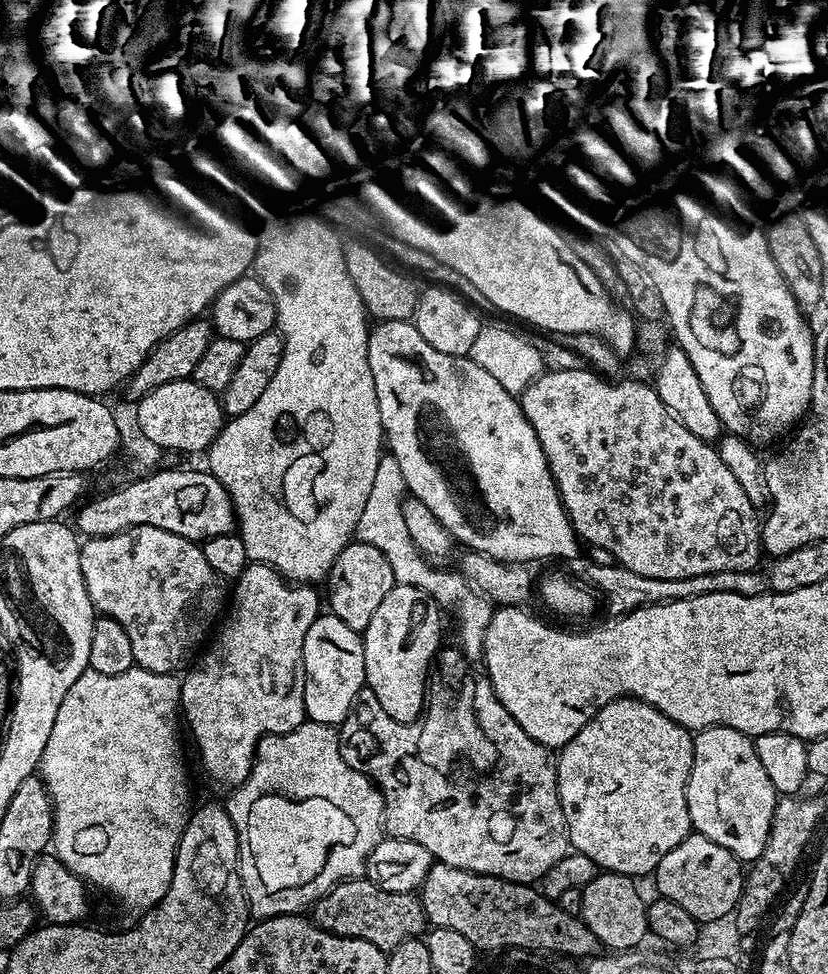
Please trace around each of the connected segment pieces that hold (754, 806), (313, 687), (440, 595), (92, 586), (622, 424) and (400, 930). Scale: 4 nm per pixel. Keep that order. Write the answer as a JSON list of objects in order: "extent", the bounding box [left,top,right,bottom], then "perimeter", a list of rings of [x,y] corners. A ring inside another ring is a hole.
[{"extent":[688,728,778,862],"perimeter":[[[701,728],[695,733],[692,749],[694,758],[688,779],[688,809],[693,829],[699,835],[710,838],[710,842],[726,846],[726,850],[730,850],[730,854],[734,854],[737,860],[755,862],[766,846],[778,793],[774,782],[770,780],[770,774],[766,774],[766,769],[762,766],[762,758],[758,758],[753,737],[733,728]]]},{"extent":[302,614,365,724],"perimeter":[[[331,614],[317,616],[310,630],[306,630],[302,667],[305,717],[319,724],[343,724],[356,695],[365,687],[363,635],[350,630],[342,618]]]},{"extent":[355,454,494,662],"perimeter":[[[390,454],[381,455],[378,470],[374,474],[374,486],[370,486],[370,494],[366,497],[366,506],[358,517],[355,539],[362,544],[369,544],[386,554],[386,562],[390,562],[390,570],[394,570],[396,583],[402,586],[414,586],[422,590],[445,613],[452,615],[456,623],[456,632],[460,635],[460,648],[469,661],[476,662],[484,655],[484,638],[486,626],[492,621],[494,605],[481,592],[458,578],[455,571],[443,572],[443,567],[433,566],[416,551],[414,542],[410,542],[410,533],[406,530],[406,522],[402,519],[402,506],[406,499],[406,489],[402,470],[398,462]]]},{"extent":[80,526,226,674],"perimeter":[[[134,526],[118,534],[85,539],[80,545],[80,565],[92,607],[100,616],[114,618],[126,630],[136,664],[158,674],[179,673],[179,668],[183,669],[201,651],[226,604],[225,581],[206,562],[201,545],[170,534],[170,530],[158,530],[158,526]]]},{"extent":[518,366,762,579],"perimeter":[[[585,366],[576,370],[562,370],[557,367],[553,372],[545,371],[534,382],[530,382],[530,386],[526,386],[526,390],[518,396],[520,408],[546,454],[548,468],[552,471],[556,488],[560,492],[560,500],[564,503],[568,520],[577,537],[585,545],[592,544],[610,550],[617,564],[632,568],[648,578],[684,579],[695,575],[715,574],[718,571],[759,569],[762,564],[761,517],[758,515],[758,509],[746,498],[745,491],[739,486],[729,467],[720,459],[717,449],[709,441],[690,434],[690,430],[682,426],[682,422],[675,420],[666,410],[666,406],[662,406],[662,398],[658,398],[651,383],[620,378],[617,384],[611,384],[610,381],[603,380],[598,373],[591,372],[590,368]]]},{"extent":[310,878,426,954],"perimeter":[[[366,878],[343,880],[341,884],[334,885],[321,900],[317,900],[312,905],[310,919],[322,930],[333,932],[335,936],[365,940],[374,946],[378,946],[385,954],[390,953],[393,948],[408,939],[423,937],[426,932],[426,917],[424,908],[420,905],[419,895],[411,892],[394,894],[390,890],[378,890],[378,886],[374,886]]]}]

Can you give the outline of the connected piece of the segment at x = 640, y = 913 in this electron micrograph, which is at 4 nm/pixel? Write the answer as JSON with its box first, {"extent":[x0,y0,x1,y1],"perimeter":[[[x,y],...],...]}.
{"extent":[580,871,649,950],"perimeter":[[[601,871],[582,889],[582,906],[580,907],[580,919],[596,936],[601,945],[608,950],[625,950],[637,947],[643,936],[649,935],[646,922],[645,897],[640,897],[636,889],[637,881],[622,873]]]}

